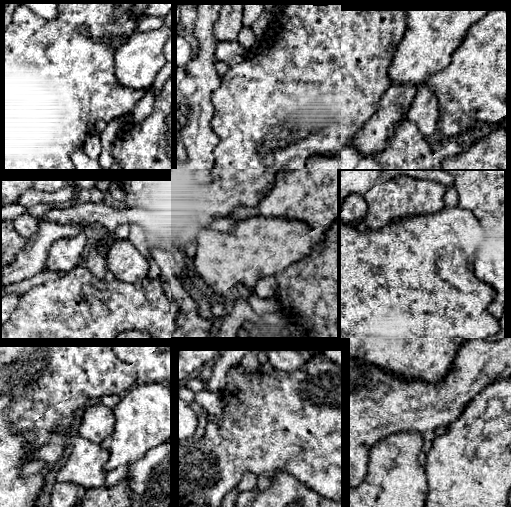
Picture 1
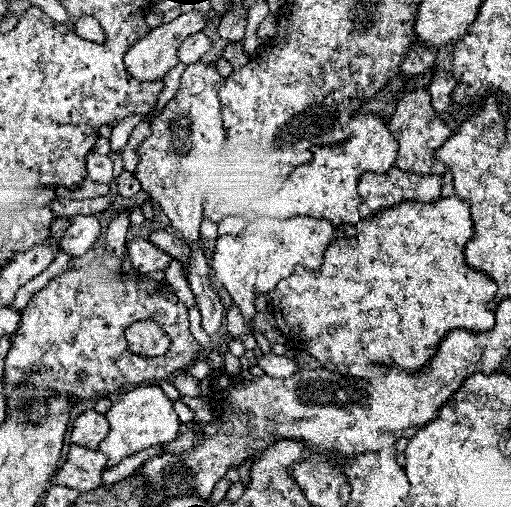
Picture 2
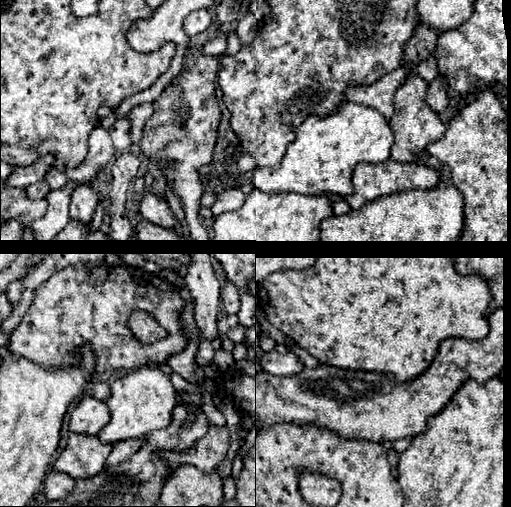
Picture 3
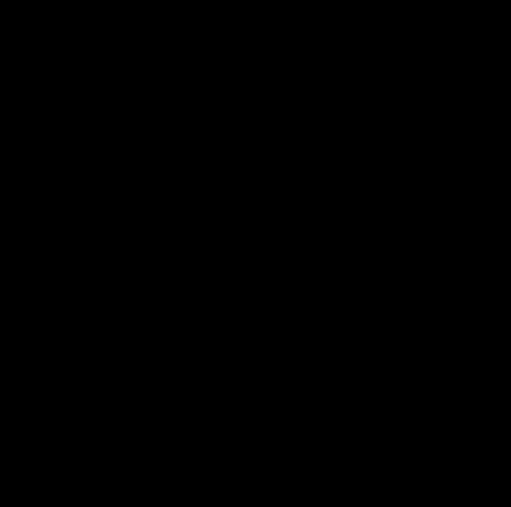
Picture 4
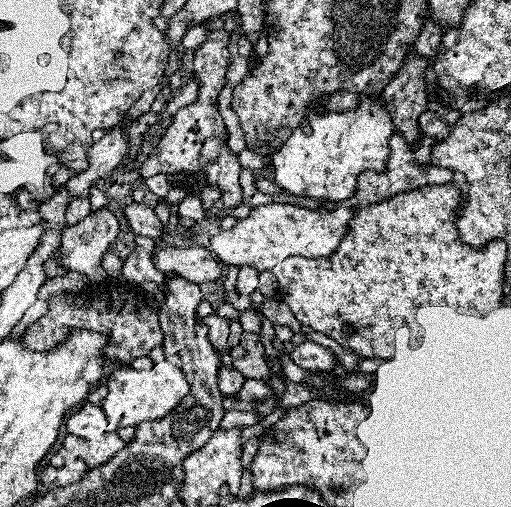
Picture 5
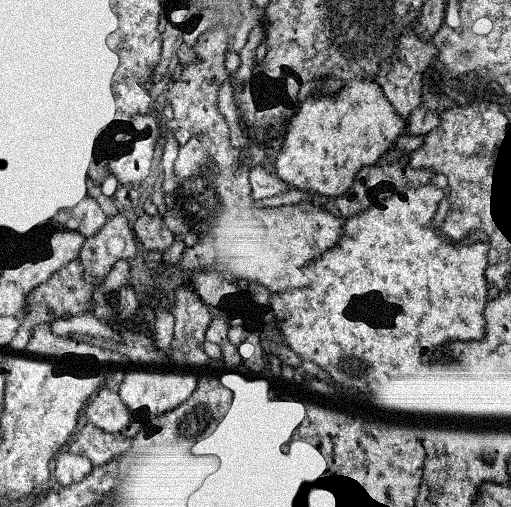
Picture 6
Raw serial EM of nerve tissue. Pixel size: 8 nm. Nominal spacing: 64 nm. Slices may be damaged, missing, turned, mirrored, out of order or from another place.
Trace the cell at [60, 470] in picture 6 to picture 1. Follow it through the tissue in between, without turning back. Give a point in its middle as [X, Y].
[64, 497]

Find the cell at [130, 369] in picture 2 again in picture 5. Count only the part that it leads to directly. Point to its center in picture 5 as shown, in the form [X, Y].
[123, 311]

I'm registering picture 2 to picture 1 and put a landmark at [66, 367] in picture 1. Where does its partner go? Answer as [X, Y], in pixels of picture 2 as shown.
[80, 361]

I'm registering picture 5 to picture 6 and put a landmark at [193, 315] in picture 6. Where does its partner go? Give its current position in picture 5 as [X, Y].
[181, 289]

